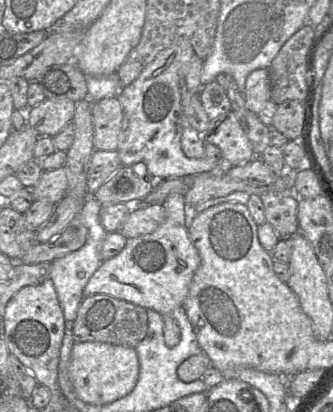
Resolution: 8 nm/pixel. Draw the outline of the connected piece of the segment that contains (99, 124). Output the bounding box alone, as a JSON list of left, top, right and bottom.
[92,96,124,150]

